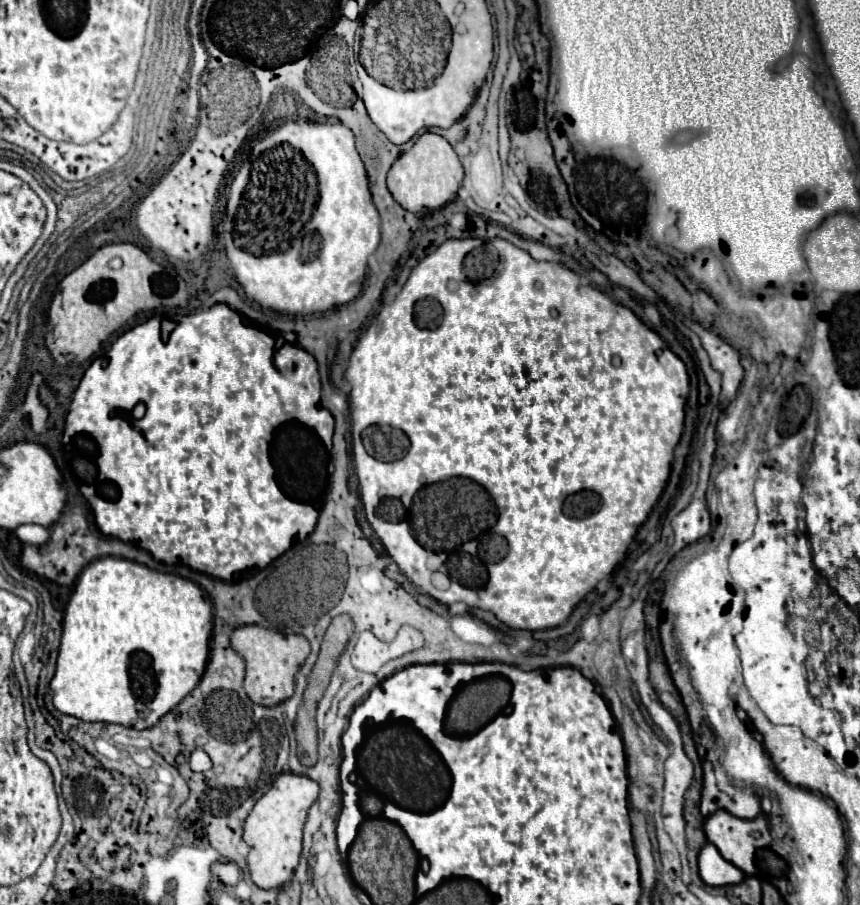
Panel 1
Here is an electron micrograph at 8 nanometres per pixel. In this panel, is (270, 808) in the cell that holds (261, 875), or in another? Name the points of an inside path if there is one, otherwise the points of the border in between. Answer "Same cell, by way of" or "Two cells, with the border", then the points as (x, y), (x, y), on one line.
Same cell, by way of (274, 842)

